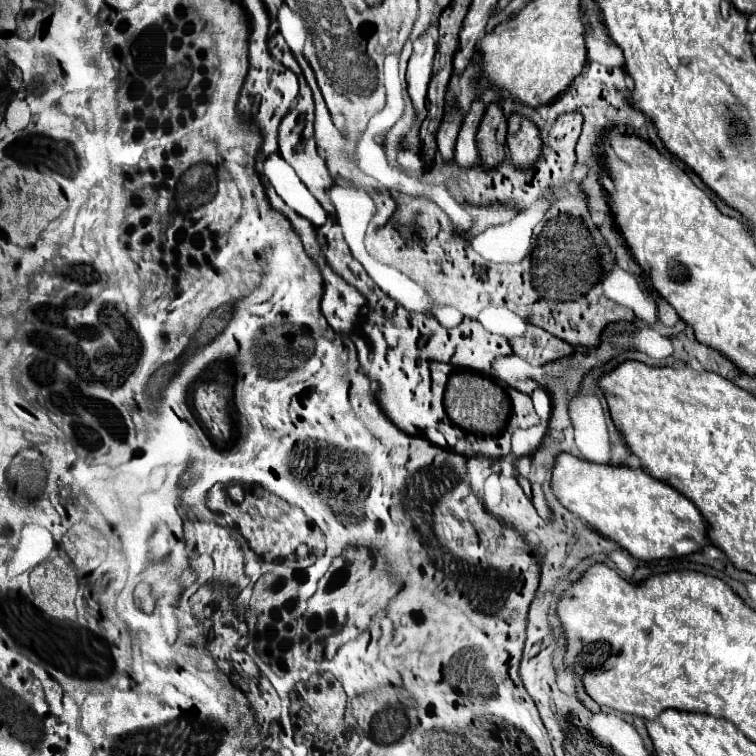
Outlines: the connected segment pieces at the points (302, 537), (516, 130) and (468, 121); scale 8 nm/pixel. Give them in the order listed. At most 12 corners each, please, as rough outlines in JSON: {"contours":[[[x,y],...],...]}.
{"contours":[[[228,486],[208,492],[210,508],[238,526],[264,560],[296,560],[306,544],[324,554],[322,530],[262,486],[234,504]],[[508,116],[512,162],[528,168],[540,156],[540,130],[526,116]],[[474,100],[456,136],[454,160],[472,166],[478,160],[476,132],[484,102]]]}

